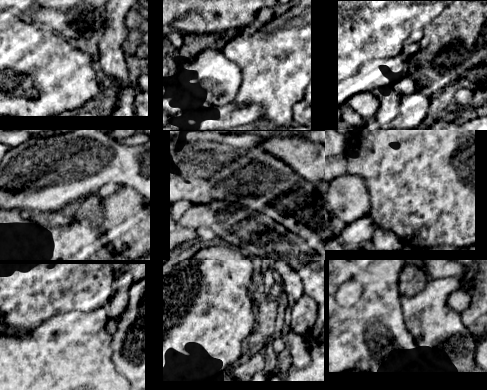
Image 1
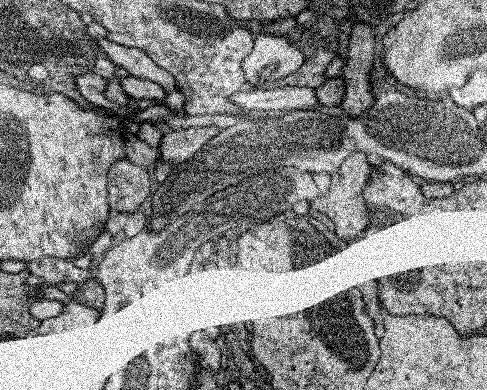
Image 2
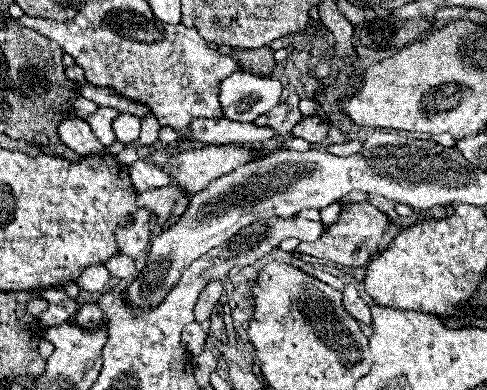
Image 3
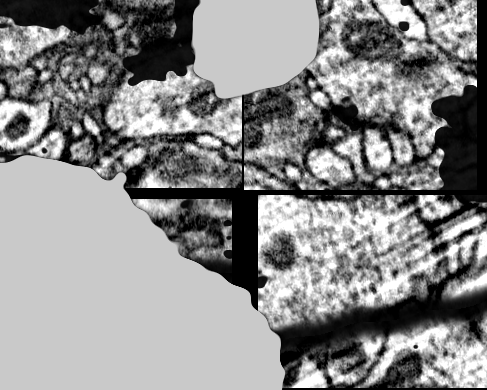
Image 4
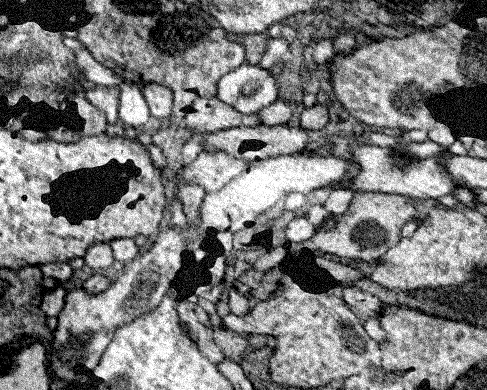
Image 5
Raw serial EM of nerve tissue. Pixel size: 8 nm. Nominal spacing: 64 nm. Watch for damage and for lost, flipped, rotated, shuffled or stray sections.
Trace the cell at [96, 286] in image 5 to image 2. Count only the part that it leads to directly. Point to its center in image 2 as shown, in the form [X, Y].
[90, 293]

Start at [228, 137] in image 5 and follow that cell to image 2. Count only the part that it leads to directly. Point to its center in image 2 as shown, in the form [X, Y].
[179, 146]

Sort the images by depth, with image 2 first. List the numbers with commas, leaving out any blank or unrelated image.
2, 1, 3, 4, 5

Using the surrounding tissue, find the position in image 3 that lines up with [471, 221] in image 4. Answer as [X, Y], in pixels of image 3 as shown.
[188, 191]

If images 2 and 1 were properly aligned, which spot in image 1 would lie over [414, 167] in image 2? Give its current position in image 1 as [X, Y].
[65, 195]

